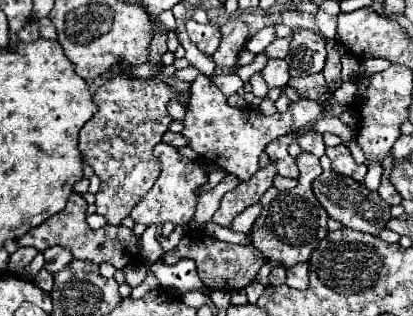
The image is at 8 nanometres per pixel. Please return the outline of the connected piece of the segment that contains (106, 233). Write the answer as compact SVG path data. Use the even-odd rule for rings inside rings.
M72 193L64 211L52 215L52 219L46 219L40 227L28 231L26 235L22 235L18 239L18 245L20 247L38 247L38 249L48 249L48 247L54 247L54 245L60 245L60 247L66 247L72 251L74 259L88 259L92 263L112 263L116 269L124 269L128 263L138 263L140 261L140 237L134 235L132 229L120 225L120 227L112 227L112 225L106 225L98 231L92 231L86 223L86 201L82 195L78 193Z

